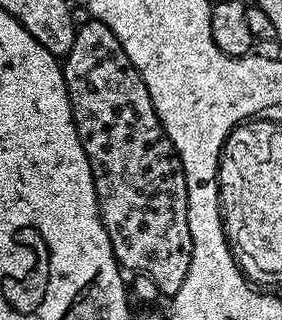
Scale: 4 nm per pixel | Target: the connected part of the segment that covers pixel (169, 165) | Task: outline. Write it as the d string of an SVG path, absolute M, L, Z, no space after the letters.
M89 17L76 27L74 44L63 59L64 79L68 89L70 108L82 148L90 160L94 176L96 203L100 219L110 236L110 244L117 262L125 271L145 274L154 280L161 295L171 296L182 288L186 272L190 272L192 241L188 223L186 176L180 157L174 153L172 142L160 123L160 111L154 108L150 92L146 92L144 77L130 64L130 56L118 44L118 36L97 18Z

